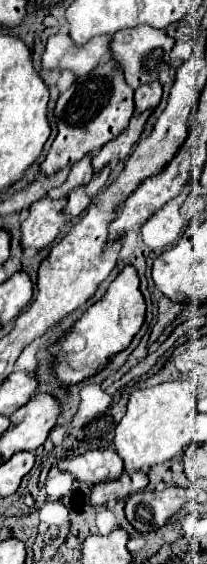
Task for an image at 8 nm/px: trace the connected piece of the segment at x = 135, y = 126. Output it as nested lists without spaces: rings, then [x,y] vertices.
[[[146,110],[144,114],[132,116],[132,122],[128,124],[128,130],[124,130],[124,134],[120,134],[120,138],[108,142],[108,146],[102,146],[102,150],[94,156],[92,160],[92,168],[94,172],[98,172],[102,166],[110,164],[110,162],[118,162],[118,160],[126,160],[132,152],[132,148],[136,146],[136,142],[140,140],[144,122],[148,120],[152,110]]]

